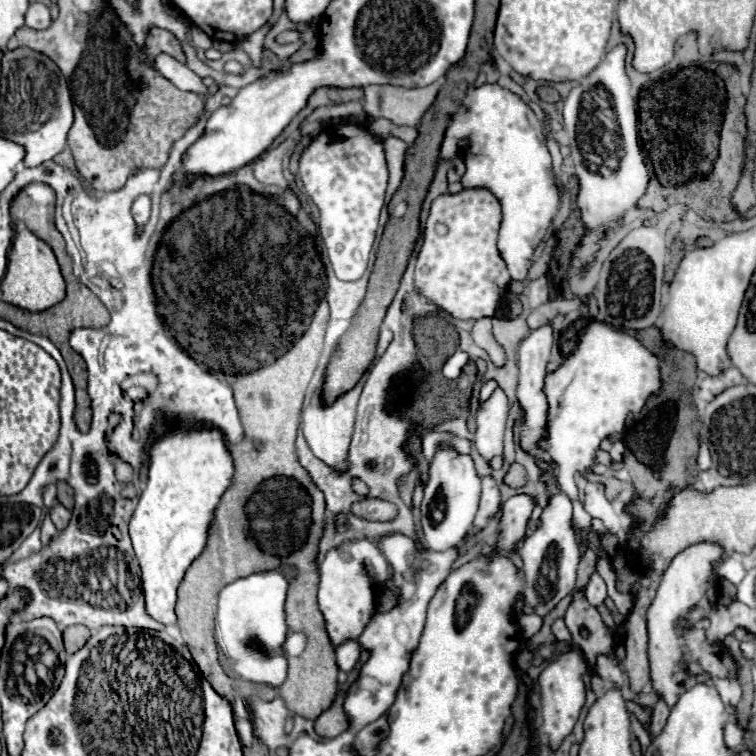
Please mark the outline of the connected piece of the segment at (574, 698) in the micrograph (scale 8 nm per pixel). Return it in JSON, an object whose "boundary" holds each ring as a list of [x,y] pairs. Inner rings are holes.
{"boundary":[[[572,650],[568,654],[562,654],[554,664],[550,664],[540,674],[540,688],[542,688],[542,728],[548,736],[550,748],[558,748],[560,742],[572,732],[572,726],[578,720],[580,708],[584,706],[584,682],[582,674],[586,672],[586,660],[582,658],[580,650]]]}

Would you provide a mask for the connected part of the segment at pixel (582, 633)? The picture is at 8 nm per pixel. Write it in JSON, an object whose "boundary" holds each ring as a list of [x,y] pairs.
{"boundary":[[[576,590],[572,594],[572,602],[564,614],[564,622],[572,634],[572,640],[582,648],[590,664],[594,662],[596,654],[612,652],[614,642],[608,636],[596,606],[586,600],[584,590]]]}

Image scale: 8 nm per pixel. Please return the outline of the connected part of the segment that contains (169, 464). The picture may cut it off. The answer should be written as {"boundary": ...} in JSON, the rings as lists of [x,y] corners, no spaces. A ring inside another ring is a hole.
{"boundary":[[[212,426],[194,428],[168,428],[164,434],[150,444],[150,464],[144,494],[140,496],[138,508],[130,520],[130,538],[142,568],[142,590],[146,596],[146,610],[150,616],[162,624],[176,624],[174,604],[176,590],[184,578],[188,566],[202,554],[208,538],[208,528],[214,520],[214,508],[218,506],[222,494],[232,482],[234,464],[232,454],[226,446],[224,434]]]}

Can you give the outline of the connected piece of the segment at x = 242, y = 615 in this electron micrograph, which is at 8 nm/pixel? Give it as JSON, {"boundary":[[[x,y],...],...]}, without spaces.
{"boundary":[[[280,570],[250,574],[228,584],[220,592],[216,616],[216,642],[224,656],[232,662],[234,672],[252,682],[280,686],[286,678],[286,656],[282,644],[286,640],[286,588],[289,581]]]}

